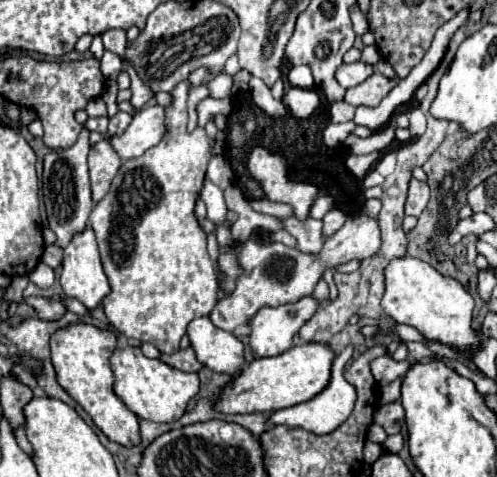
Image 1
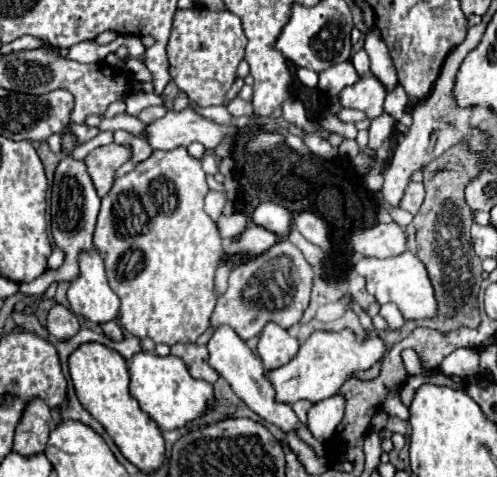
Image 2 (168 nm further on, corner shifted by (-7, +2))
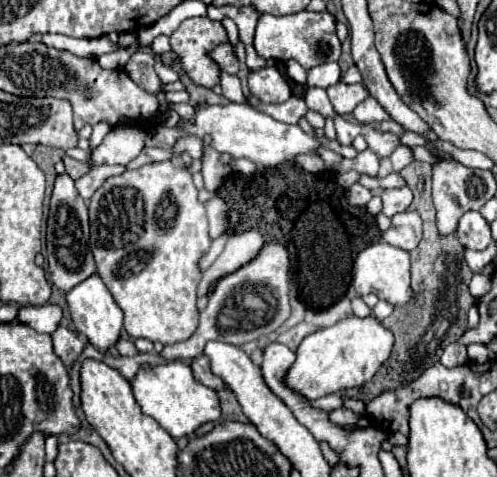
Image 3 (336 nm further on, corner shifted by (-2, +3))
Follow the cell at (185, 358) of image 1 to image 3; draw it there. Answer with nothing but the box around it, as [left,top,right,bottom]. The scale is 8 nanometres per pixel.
[191,355,227,391]

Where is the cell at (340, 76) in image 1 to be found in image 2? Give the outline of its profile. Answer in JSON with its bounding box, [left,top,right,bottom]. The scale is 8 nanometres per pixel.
[318,62,362,96]

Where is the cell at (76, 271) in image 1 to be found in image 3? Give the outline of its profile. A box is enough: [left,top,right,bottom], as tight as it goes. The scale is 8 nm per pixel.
[67,275,123,353]

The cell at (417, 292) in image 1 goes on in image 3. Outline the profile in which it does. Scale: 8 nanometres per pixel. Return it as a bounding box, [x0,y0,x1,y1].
[353,241,411,305]

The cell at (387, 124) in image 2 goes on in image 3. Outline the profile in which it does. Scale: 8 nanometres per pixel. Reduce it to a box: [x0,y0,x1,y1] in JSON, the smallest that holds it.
[341,149,379,177]

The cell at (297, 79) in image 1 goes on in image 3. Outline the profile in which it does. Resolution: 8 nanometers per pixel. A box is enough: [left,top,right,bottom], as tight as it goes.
[285,59,307,83]

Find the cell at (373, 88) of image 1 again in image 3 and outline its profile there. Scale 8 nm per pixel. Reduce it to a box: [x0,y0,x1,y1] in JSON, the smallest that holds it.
[327,83,369,115]

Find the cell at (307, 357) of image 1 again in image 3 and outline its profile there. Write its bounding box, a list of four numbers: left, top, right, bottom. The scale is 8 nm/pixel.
[285,315,393,399]

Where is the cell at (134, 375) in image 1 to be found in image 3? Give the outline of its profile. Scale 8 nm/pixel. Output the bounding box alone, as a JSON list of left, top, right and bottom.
[131,361,221,439]

